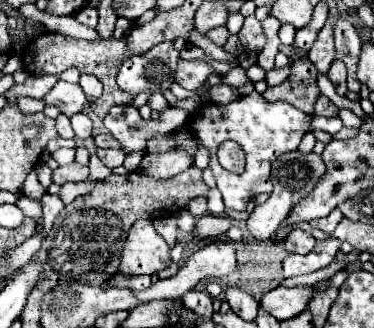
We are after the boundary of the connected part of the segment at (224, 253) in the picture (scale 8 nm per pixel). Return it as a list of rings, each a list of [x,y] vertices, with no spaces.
[[[211,241],[205,247],[201,247],[197,253],[193,253],[185,261],[185,265],[181,265],[181,269],[173,277],[169,277],[169,279],[157,279],[149,289],[133,291],[133,295],[141,303],[149,303],[149,301],[155,301],[155,299],[181,299],[201,279],[209,279],[209,277],[221,279],[221,277],[227,277],[229,273],[233,273],[235,269],[237,269],[237,261],[235,261],[235,249],[233,249],[233,245],[231,243],[225,243],[225,241]]]

